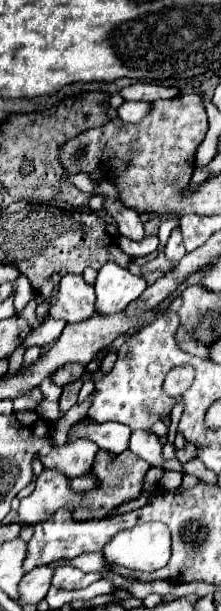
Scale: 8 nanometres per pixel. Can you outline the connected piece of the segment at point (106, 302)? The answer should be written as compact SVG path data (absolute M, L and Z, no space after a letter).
M114 262L104 264L94 284L96 312L104 316L122 312L132 300L136 300L146 290L146 286L148 284L142 276L134 276Z

